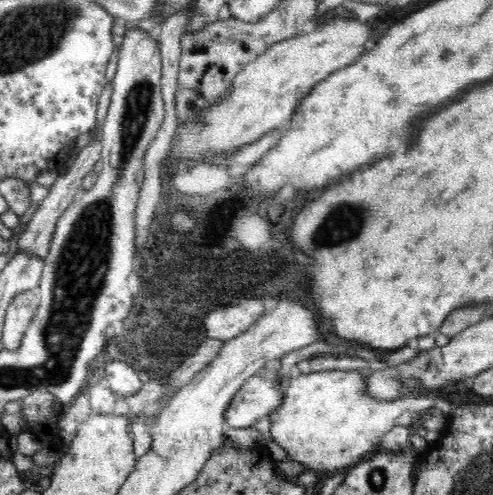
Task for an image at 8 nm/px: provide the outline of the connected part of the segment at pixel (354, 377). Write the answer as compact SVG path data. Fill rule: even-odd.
M327 370L313 373L300 373L290 379L290 384L282 396L282 404L268 414L266 425L270 426L270 440L275 440L287 450L289 460L301 462L306 470L314 470L325 474L325 478L332 476L338 468L354 465L367 454L375 451L382 436L390 432L395 425L409 426L416 414L429 411L433 403L430 397L422 393L404 393L399 399L380 401L366 393L366 381L360 371Z

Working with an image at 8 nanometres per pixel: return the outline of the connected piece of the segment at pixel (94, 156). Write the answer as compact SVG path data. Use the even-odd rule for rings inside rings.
M100 135L97 139L90 139L91 144L87 147L82 148L78 154L78 158L74 160L74 163L67 168L67 172L63 175L58 176L49 189L49 193L45 199L43 199L36 209L28 216L27 227L24 228L23 233L19 238L17 252L28 253L28 255L38 255L42 259L46 258L49 253L49 246L55 231L55 226L60 215L72 204L81 193L82 193L82 180L86 174L93 170L95 165L100 163L101 159L101 145Z

